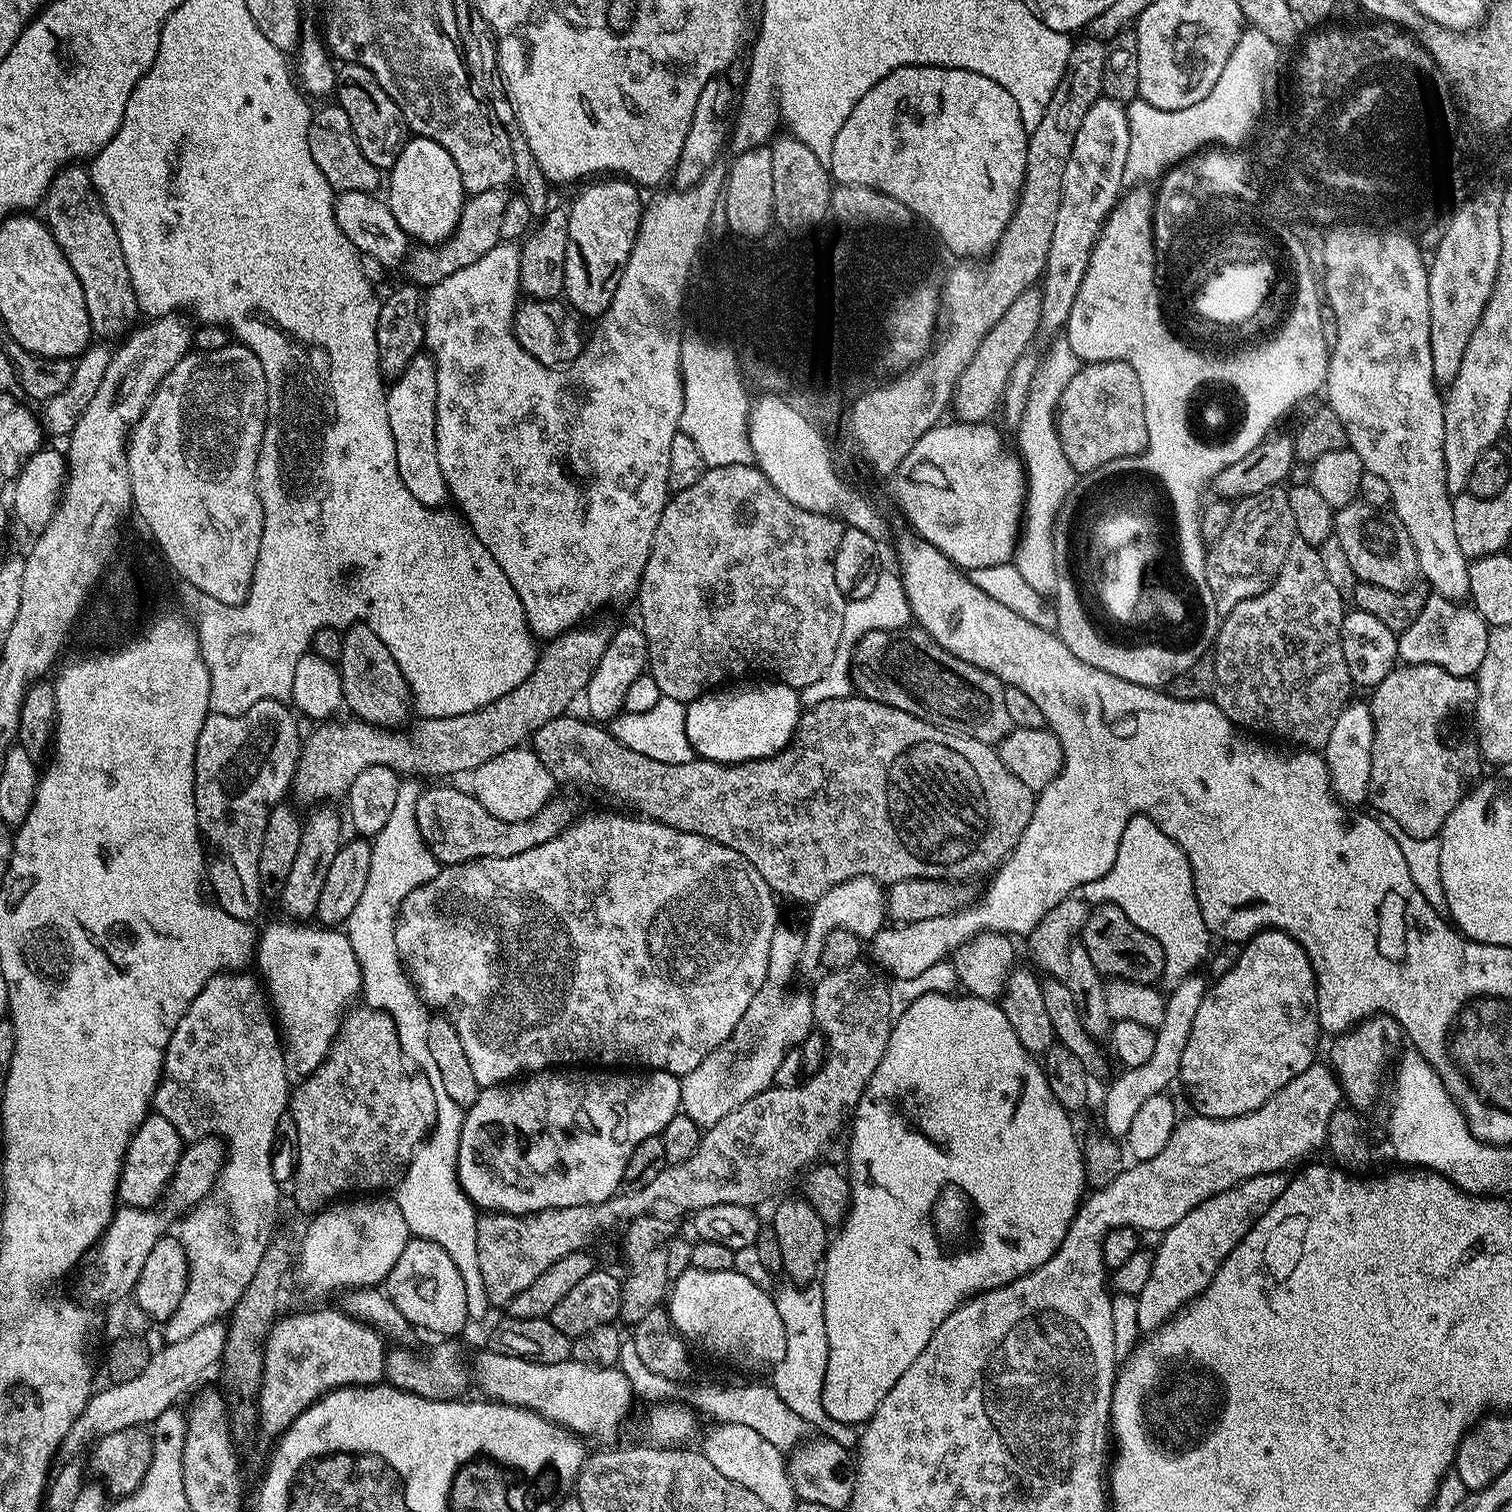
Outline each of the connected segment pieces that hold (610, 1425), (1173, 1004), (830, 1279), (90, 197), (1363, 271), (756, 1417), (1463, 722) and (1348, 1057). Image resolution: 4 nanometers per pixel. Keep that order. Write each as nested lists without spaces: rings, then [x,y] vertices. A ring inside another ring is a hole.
[[[499,1350],[480,1352],[470,1364],[474,1384],[487,1399],[498,1404],[513,1404],[537,1412],[551,1424],[559,1424],[569,1432],[592,1440],[608,1440],[620,1432],[634,1393],[626,1374],[615,1368],[595,1368],[579,1364],[571,1358],[553,1364],[524,1360]]]
[[[1193,974],[1186,977],[1181,984],[1175,985],[1167,993],[1164,1001],[1164,1018],[1159,1028],[1155,1029],[1156,1041],[1150,1059],[1143,1066],[1121,1071],[1121,1076],[1112,1084],[1112,1089],[1104,1096],[1103,1131],[1113,1138],[1127,1137],[1130,1126],[1138,1115],[1139,1108],[1150,1098],[1167,1093],[1168,1087],[1177,1083],[1182,1066],[1182,1050],[1186,1050],[1186,1041],[1190,1038],[1190,1026],[1198,1015],[1198,1006],[1202,1006],[1206,991],[1205,977]]]
[[[927,993],[894,1020],[882,1062],[878,1062],[878,1070],[874,1070],[870,1082],[864,1087],[850,1120],[852,1137],[848,1140],[846,1175],[852,1185],[852,1207],[844,1223],[839,1225],[837,1232],[840,1233],[831,1237],[822,1265],[828,1369],[820,1401],[825,1417],[836,1424],[867,1424],[874,1410],[878,1410],[882,1398],[890,1394],[890,1386],[894,1386],[894,1382],[910,1370],[910,1362],[926,1350],[926,1342],[934,1338],[934,1330],[950,1318],[959,1304],[982,1292],[1006,1286],[1019,1276],[1030,1274],[1038,1270],[1038,1266],[1050,1262],[1058,1246],[1062,1246],[1062,1238],[1066,1238],[1070,1222],[1086,1192],[1084,1153],[1081,1141],[1076,1141],[1076,1132],[1072,1129],[1073,1117],[1058,1102],[1058,1098],[1054,1098],[1041,1061],[1027,1052],[1022,1042],[1018,1042],[1018,1034],[1014,1034],[1014,1026],[1010,1026],[999,1003],[969,994],[958,995]]]
[[[84,166],[61,168],[50,182],[48,193],[42,201],[43,208],[44,223],[58,242],[62,254],[66,254],[70,270],[78,274],[82,298],[86,298],[86,314],[90,314],[93,337],[104,342],[127,337],[133,331],[136,316],[141,315],[141,310],[130,282],[130,270],[126,270],[118,230],[114,230],[114,222],[110,214],[106,214],[104,204],[92,185],[89,169]]]
[[[1367,229],[1345,230],[1345,232],[1336,233],[1328,242],[1327,255],[1323,258],[1322,263],[1322,268],[1325,269],[1322,290],[1326,295],[1327,304],[1334,310],[1334,318],[1338,318],[1338,342],[1330,349],[1328,358],[1328,382],[1326,385],[1328,400],[1326,396],[1326,404],[1327,407],[1334,410],[1334,414],[1338,414],[1348,435],[1348,447],[1360,455],[1360,460],[1364,463],[1364,471],[1373,472],[1386,478],[1386,483],[1390,485],[1391,511],[1396,513],[1402,526],[1406,526],[1406,534],[1410,534],[1410,542],[1414,542],[1421,577],[1425,581],[1429,580],[1427,583],[1435,595],[1444,596],[1448,600],[1464,602],[1469,599],[1468,565],[1470,560],[1469,557],[1462,554],[1462,550],[1458,550],[1458,538],[1454,535],[1454,510],[1452,509],[1452,496],[1446,486],[1446,466],[1444,465],[1444,401],[1441,389],[1434,378],[1434,366],[1430,358],[1430,306],[1427,304],[1427,293],[1424,289],[1424,272],[1415,252],[1415,248],[1408,240],[1397,236],[1371,236]]]
[[[702,1384],[697,1390],[700,1396],[699,1409],[711,1414],[719,1423],[747,1426],[757,1431],[774,1446],[783,1452],[790,1452],[808,1434],[810,1425],[807,1420],[799,1417],[786,1402],[782,1401],[775,1387],[764,1384],[744,1384],[742,1386],[726,1386],[724,1384]]]
[[[1401,663],[1378,686],[1371,689],[1374,718],[1374,746],[1370,758],[1368,800],[1380,816],[1389,816],[1415,836],[1436,836],[1450,818],[1450,810],[1472,791],[1481,779],[1480,746],[1476,743],[1476,682],[1473,677],[1450,674],[1442,666]]]
[[[1377,1014],[1361,1020],[1355,1028],[1337,1035],[1329,1050],[1327,1059],[1330,1067],[1340,1081],[1340,1091],[1343,1099],[1353,1109],[1368,1108],[1376,1100],[1380,1092],[1380,1075],[1383,1074],[1383,1064],[1388,1060],[1388,1035],[1397,1031],[1398,1025],[1393,1016]]]

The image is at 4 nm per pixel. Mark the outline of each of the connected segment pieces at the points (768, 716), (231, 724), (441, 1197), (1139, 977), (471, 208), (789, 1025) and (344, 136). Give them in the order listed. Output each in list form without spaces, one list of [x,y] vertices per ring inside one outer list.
[[[775,678],[757,680],[760,680],[757,684],[744,684],[741,688],[724,688],[721,692],[709,690],[687,701],[684,709],[686,738],[699,759],[713,760],[716,764],[745,764],[748,760],[761,760],[781,752],[792,741],[802,711],[801,693]]]
[[[259,700],[250,706],[250,710],[237,716],[210,714],[202,726],[202,734],[198,734],[194,758],[194,802],[196,821],[206,849],[210,892],[226,914],[239,920],[255,921],[260,912],[262,897],[258,886],[258,854],[262,854],[266,822],[272,809],[289,795],[292,776],[300,761],[302,732],[300,736],[295,719],[293,709],[285,701]]]
[[[404,778],[401,779],[400,785],[398,786],[398,798],[394,801],[394,811],[390,814],[390,819],[386,821],[386,826],[382,826],[382,830],[377,836],[371,841],[372,845],[372,857],[370,858],[370,872],[369,877],[366,878],[366,888],[362,890],[362,898],[358,898],[358,906],[354,906],[354,914],[350,914],[346,925],[346,935],[350,946],[354,946],[354,954],[358,958],[360,963],[360,973],[364,979],[362,985],[362,1000],[367,1007],[377,1008],[382,1010],[390,1019],[394,1022],[396,1027],[396,1033],[398,1034],[398,1042],[402,1046],[402,1054],[404,1055],[405,1061],[409,1065],[415,1066],[417,1064],[419,1071],[422,1073],[425,1080],[430,1082],[430,1086],[434,1090],[436,1095],[436,1125],[432,1128],[431,1132],[428,1133],[428,1139],[424,1141],[423,1144],[417,1148],[415,1154],[412,1156],[412,1161],[408,1163],[407,1168],[404,1169],[404,1176],[400,1180],[399,1184],[396,1185],[394,1189],[394,1199],[396,1204],[401,1208],[402,1215],[406,1220],[406,1226],[409,1228],[411,1235],[418,1240],[429,1240],[434,1242],[438,1246],[442,1246],[442,1250],[446,1250],[446,1254],[450,1254],[451,1261],[454,1262],[454,1266],[458,1266],[458,1274],[462,1274],[462,1282],[466,1285],[466,1310],[468,1311],[469,1321],[476,1322],[476,1320],[484,1320],[488,1316],[488,1311],[490,1311],[490,1305],[488,1299],[486,1298],[486,1286],[482,1282],[482,1270],[478,1267],[478,1238],[476,1237],[476,1217],[478,1215],[477,1209],[474,1207],[471,1200],[468,1199],[468,1196],[465,1195],[463,1190],[460,1188],[460,1183],[458,1182],[458,1174],[456,1173],[456,1167],[458,1166],[458,1142],[462,1138],[462,1126],[464,1125],[464,1114],[465,1109],[459,1108],[454,1101],[451,1100],[448,1095],[442,1090],[442,1073],[438,1071],[438,1065],[434,1063],[434,1057],[430,1054],[430,1049],[426,1043],[426,1030],[428,1029],[428,1021],[430,1019],[429,1009],[426,1007],[423,1000],[420,998],[419,992],[417,992],[416,987],[412,985],[412,979],[408,976],[408,973],[404,970],[404,963],[400,960],[400,955],[398,954],[398,948],[394,942],[394,930],[396,929],[396,918],[400,911],[400,903],[403,902],[409,896],[415,888],[421,888],[426,882],[430,882],[433,878],[436,877],[438,871],[438,861],[432,856],[432,852],[428,849],[428,843],[423,840],[420,836],[420,831],[416,825],[416,803],[420,797],[422,791],[421,785],[415,779]]]
[[[1102,904],[1088,913],[1082,933],[1082,943],[1090,954],[1093,966],[1104,978],[1129,980],[1155,985],[1164,975],[1164,951],[1150,934],[1138,930],[1118,906]]]
[[[495,187],[480,194],[467,197],[463,209],[460,211],[459,220],[455,230],[441,244],[415,245],[405,257],[404,271],[415,285],[431,287],[443,278],[456,274],[465,266],[478,262],[487,251],[500,243],[502,216],[512,194],[507,187]]]
[[[781,927],[774,934],[766,978],[750,1006],[746,1006],[746,1014],[742,1014],[732,1036],[682,1077],[680,1106],[683,1115],[689,1116],[695,1124],[707,1126],[726,1118],[730,1110],[754,1094],[773,1087],[774,1081],[781,1088],[790,1088],[801,1079],[800,1053],[793,1049],[814,1030],[812,993],[805,990],[788,998],[785,991],[792,975],[798,972],[803,940],[804,932],[799,927]]]
[[[329,102],[325,108],[316,108],[312,114],[312,121],[308,127],[308,141],[310,142],[310,154],[314,154],[314,162],[318,162],[318,170],[330,182],[330,186],[337,192],[371,192],[377,191],[376,187],[381,187],[382,172],[375,168],[370,162],[366,162],[366,154],[358,150],[358,138],[354,138],[354,130],[350,130],[350,118],[346,118],[346,110],[342,110],[340,105]]]

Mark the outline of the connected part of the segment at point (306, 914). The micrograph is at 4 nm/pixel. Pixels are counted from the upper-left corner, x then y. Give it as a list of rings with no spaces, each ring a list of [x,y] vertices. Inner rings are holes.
[[[316,806],[309,816],[302,820],[302,838],[298,842],[298,855],[294,857],[294,866],[290,870],[290,878],[286,878],[286,887],[278,897],[278,904],[284,907],[283,915],[288,918],[312,918],[318,910],[318,897],[322,894],[322,885],[326,882],[326,874],[334,862],[334,854],[338,854],[342,843],[340,836],[340,816],[332,806]]]

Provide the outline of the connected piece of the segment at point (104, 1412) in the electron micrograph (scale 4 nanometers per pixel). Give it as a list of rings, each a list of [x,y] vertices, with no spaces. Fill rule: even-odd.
[[[220,1322],[202,1326],[202,1330],[190,1334],[190,1338],[182,1338],[182,1342],[174,1342],[173,1344],[165,1343],[161,1352],[159,1350],[153,1351],[150,1366],[146,1366],[146,1370],[142,1370],[142,1374],[138,1374],[138,1378],[121,1384],[109,1383],[108,1388],[102,1389],[101,1392],[100,1389],[93,1391],[87,1406],[82,1410],[82,1414],[78,1414],[74,1426],[70,1426],[70,1434],[66,1434],[63,1444],[60,1446],[59,1455],[64,1458],[76,1458],[81,1455],[80,1451],[84,1447],[87,1449],[101,1436],[109,1436],[118,1430],[126,1430],[127,1428],[151,1425],[158,1418],[158,1414],[162,1414],[167,1408],[173,1407],[179,1401],[176,1400],[179,1396],[186,1395],[215,1364],[217,1367],[221,1363],[224,1355],[225,1331],[225,1325]]]

